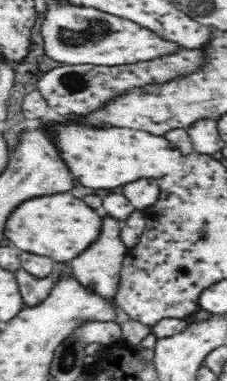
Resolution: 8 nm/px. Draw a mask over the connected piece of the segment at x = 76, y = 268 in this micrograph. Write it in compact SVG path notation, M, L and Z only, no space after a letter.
M105 216L101 236L93 242L93 246L89 246L83 254L79 254L71 260L73 277L77 277L77 281L83 286L87 286L91 291L95 291L95 293L107 299L114 299L114 295L119 289L123 259L129 250L120 237L121 228L122 222L119 226L119 222L115 218Z

